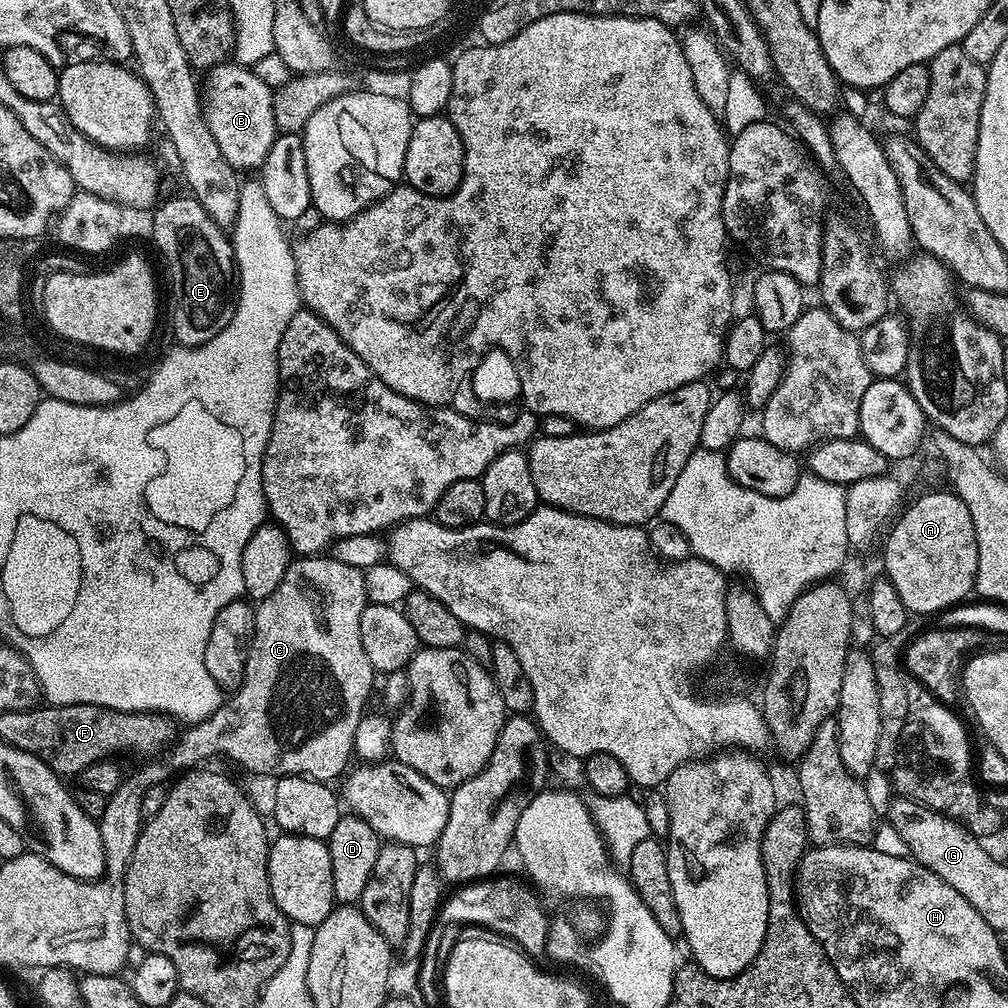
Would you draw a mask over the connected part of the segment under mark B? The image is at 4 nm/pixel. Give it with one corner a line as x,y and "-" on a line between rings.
235,62
220,64
211,69
209,76
208,94
206,90
203,101
204,116
223,157
237,170
260,169
278,135
273,88
266,86
251,67

